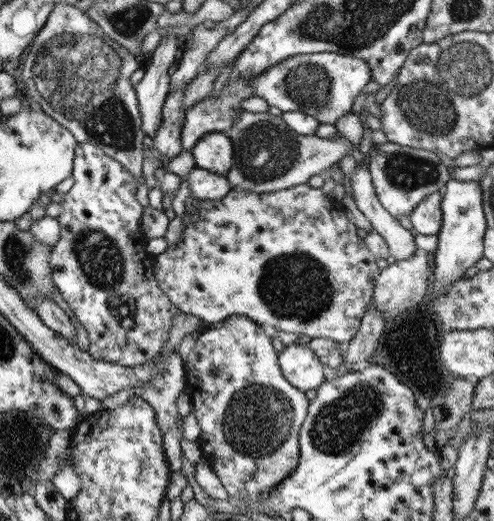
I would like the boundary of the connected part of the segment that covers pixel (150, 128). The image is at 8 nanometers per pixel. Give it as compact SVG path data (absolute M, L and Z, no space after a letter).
M168 34L161 38L153 52L147 56L144 75L133 86L137 99L140 129L152 138L161 120L161 107L170 90L168 68L172 65L178 47L178 38Z

